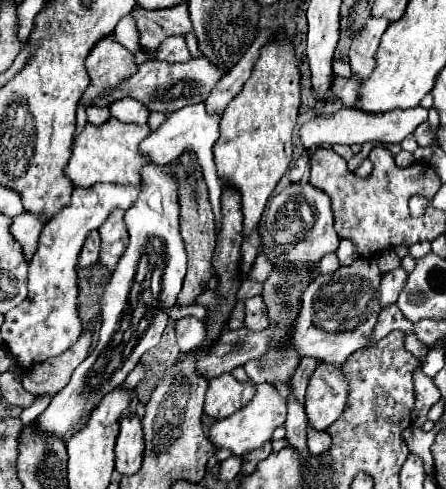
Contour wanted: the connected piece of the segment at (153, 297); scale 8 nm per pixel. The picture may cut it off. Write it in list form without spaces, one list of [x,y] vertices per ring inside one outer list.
[[[146,165],[142,169],[142,181],[144,189],[138,201],[124,215],[130,245],[120,257],[100,299],[102,327],[98,345],[74,369],[70,383],[52,397],[48,409],[36,419],[36,427],[42,433],[64,439],[64,433],[68,433],[82,415],[92,411],[106,393],[120,387],[128,373],[138,365],[140,357],[160,343],[168,323],[168,311],[176,305],[186,275],[186,251],[178,231],[178,183],[166,173],[164,165]]]

